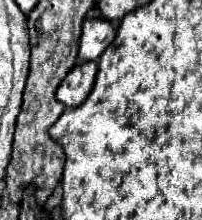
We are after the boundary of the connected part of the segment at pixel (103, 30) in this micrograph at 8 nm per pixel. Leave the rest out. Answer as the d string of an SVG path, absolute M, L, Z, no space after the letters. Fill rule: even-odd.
M86 19L82 23L78 59L82 61L96 61L102 51L114 41L116 29L106 19Z

